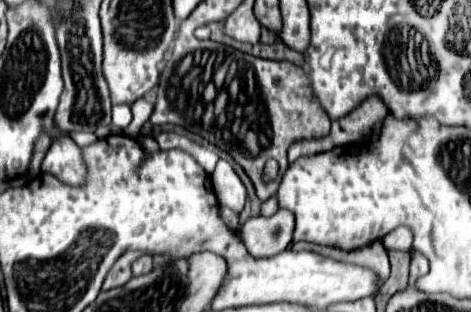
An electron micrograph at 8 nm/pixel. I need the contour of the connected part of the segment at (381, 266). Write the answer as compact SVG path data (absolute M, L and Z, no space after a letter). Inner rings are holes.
M301 241L301 243L293 243L291 245L295 251L315 251L319 255L325 255L325 257L331 257L331 259L337 259L337 261L343 261L343 263L353 263L353 265L363 265L371 271L375 271L379 277L381 277L381 283L385 283L389 279L389 259L387 259L387 253L381 245L381 241L375 241L367 247L361 247L357 251L341 251L341 249L333 249L333 247L323 247L323 245L313 245L313 243L307 243L307 241Z

